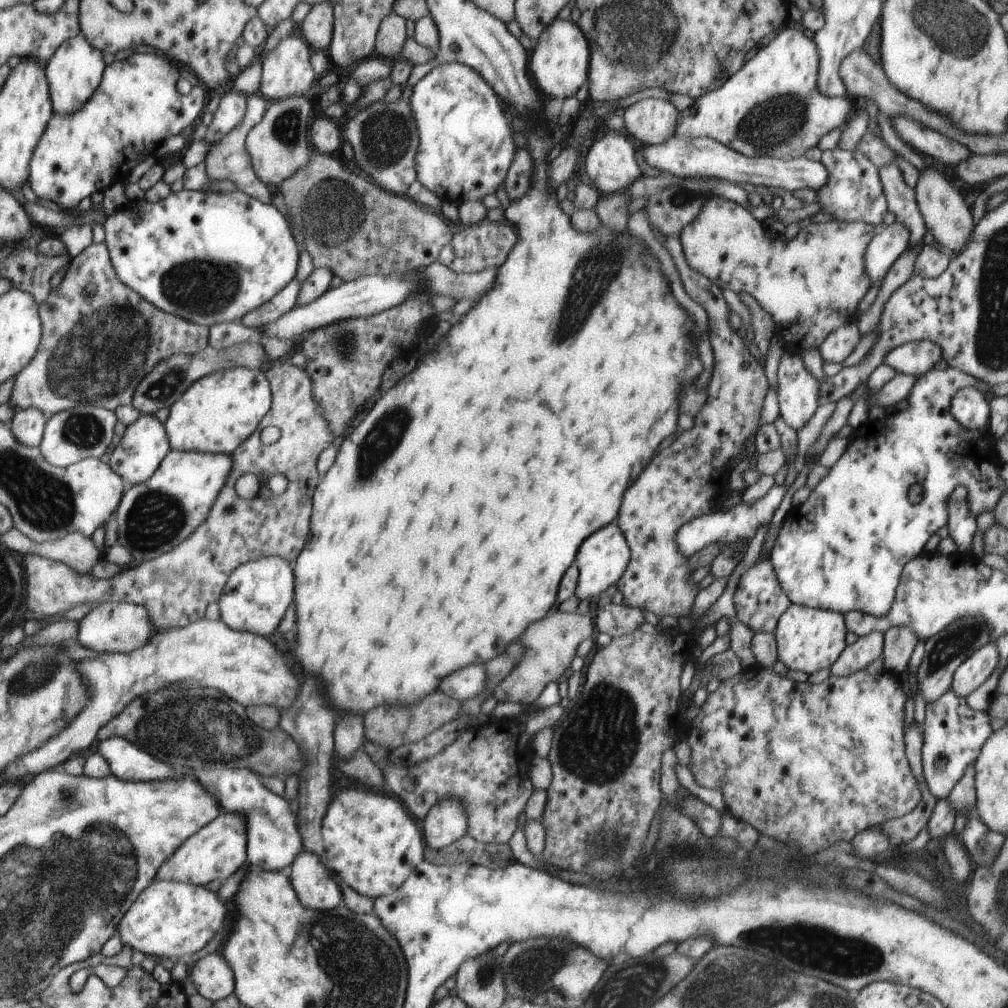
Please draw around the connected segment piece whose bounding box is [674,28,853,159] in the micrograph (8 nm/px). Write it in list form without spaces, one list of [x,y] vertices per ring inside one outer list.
[[[782,28],[778,36],[771,36],[768,42],[757,48],[746,59],[742,68],[735,72],[720,88],[694,100],[694,103],[679,112],[679,124],[674,136],[680,138],[712,138],[733,151],[747,157],[772,157],[791,159],[805,156],[806,152],[818,146],[822,136],[849,122],[848,115],[852,101],[846,96],[828,96],[818,90],[818,68],[820,54],[812,35],[796,29]]]

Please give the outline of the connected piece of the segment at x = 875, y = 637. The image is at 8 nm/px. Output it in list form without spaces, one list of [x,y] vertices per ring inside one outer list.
[[[871,632],[858,637],[852,645],[846,645],[838,660],[832,664],[830,670],[834,676],[848,676],[862,669],[874,668],[874,660],[879,658],[884,648],[882,632]]]

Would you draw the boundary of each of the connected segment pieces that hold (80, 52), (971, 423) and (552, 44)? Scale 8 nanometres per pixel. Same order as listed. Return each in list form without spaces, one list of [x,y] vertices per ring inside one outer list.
[[[81,32],[78,36],[64,41],[61,48],[56,49],[52,58],[46,62],[48,83],[51,84],[52,103],[55,112],[72,114],[82,109],[88,98],[98,88],[104,71],[104,62],[100,50],[92,46]]]
[[[976,387],[958,390],[950,401],[950,414],[966,430],[986,430],[990,423],[990,404]]]
[[[557,17],[534,43],[534,49],[529,57],[529,72],[534,76],[535,85],[543,97],[566,100],[575,96],[578,88],[588,78],[590,63],[590,43],[584,32],[579,30],[579,24],[571,19]]]

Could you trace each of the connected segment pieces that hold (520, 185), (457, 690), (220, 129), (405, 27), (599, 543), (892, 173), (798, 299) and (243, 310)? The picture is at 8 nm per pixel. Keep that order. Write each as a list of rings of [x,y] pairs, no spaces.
[[[516,146],[514,160],[512,160],[504,181],[504,188],[506,188],[506,194],[510,200],[522,198],[526,194],[526,190],[530,190],[532,174],[534,174],[534,164],[532,164],[530,154],[528,154],[527,149]]]
[[[466,666],[464,670],[458,670],[456,674],[450,674],[450,678],[444,680],[444,684],[438,686],[438,692],[455,698],[460,702],[472,700],[474,696],[482,694],[488,686],[486,680],[486,668],[480,666]]]
[[[234,89],[222,96],[205,136],[208,144],[220,142],[230,130],[234,130],[236,124],[244,120],[247,108],[246,98],[247,95]]]
[[[394,13],[388,15],[379,26],[375,54],[392,61],[399,58],[410,28],[411,24],[405,18]]]
[[[616,521],[589,535],[582,542],[582,546],[576,554],[575,563],[578,566],[579,577],[575,595],[578,600],[595,602],[608,586],[615,585],[624,576],[624,572],[630,564],[630,557],[628,542],[626,542],[626,538]]]
[[[895,162],[879,168],[882,190],[887,202],[887,210],[895,222],[902,222],[910,230],[910,246],[923,242],[926,225],[913,188],[903,179],[901,170]]]
[[[712,198],[678,237],[687,263],[696,272],[712,280],[721,290],[728,288],[736,294],[750,294],[760,308],[772,316],[774,336],[781,336],[785,352],[801,355],[804,350],[818,350],[834,330],[859,318],[858,304],[872,286],[868,274],[864,272],[864,252],[876,231],[868,222],[840,220],[804,226],[790,241],[785,237],[770,239],[765,224],[756,220],[750,208],[726,198]]]
[[[182,189],[180,192],[172,192],[168,198],[159,200],[152,204],[145,198],[140,199],[126,207],[122,212],[116,212],[113,216],[102,221],[105,232],[105,243],[110,249],[110,260],[114,266],[114,272],[118,280],[131,287],[138,294],[143,295],[148,302],[153,303],[160,310],[167,311],[173,315],[187,319],[190,322],[202,326],[223,325],[232,321],[240,322],[251,310],[262,306],[273,296],[276,296],[295,276],[298,267],[300,247],[290,230],[288,220],[280,213],[280,210],[272,203],[264,203],[236,189],[228,193],[217,193],[214,191]]]

